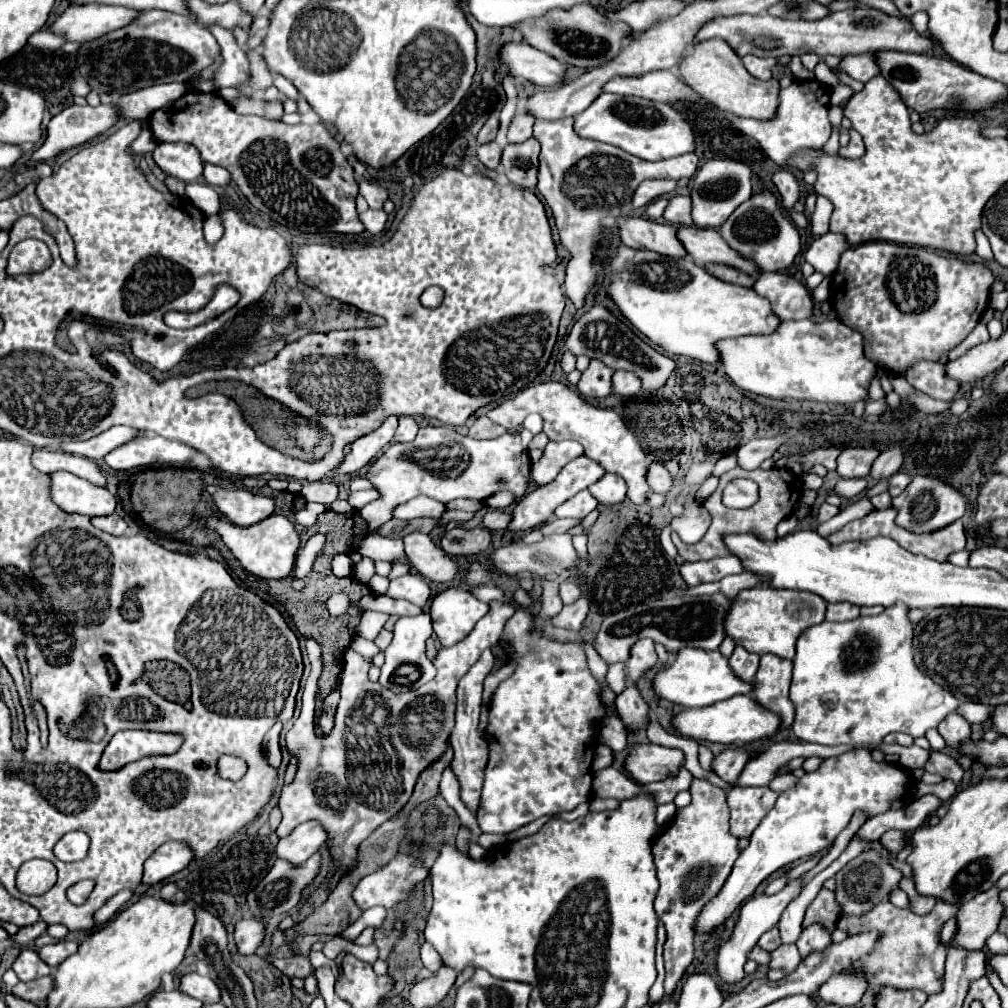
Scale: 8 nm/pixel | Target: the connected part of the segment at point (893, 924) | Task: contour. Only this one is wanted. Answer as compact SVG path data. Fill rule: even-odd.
M879 902L865 914L859 916L845 914L843 918L839 918L837 928L847 932L849 936L861 932L879 932L877 946L869 954L855 960L849 968L841 970L841 974L851 974L861 970L863 976L867 978L869 986L861 998L861 1004L873 1004L877 994L885 986L897 990L923 990L925 994L941 992L947 950L939 938L939 930L949 918L955 916L955 912L957 906L949 906L947 902L937 902L933 912L929 912L927 916L917 916L917 914L909 914L909 910L893 906L891 902Z

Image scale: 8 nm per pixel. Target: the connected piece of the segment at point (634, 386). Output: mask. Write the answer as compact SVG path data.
M617 370L613 374L613 392L621 396L633 396L641 390L641 380L629 370Z

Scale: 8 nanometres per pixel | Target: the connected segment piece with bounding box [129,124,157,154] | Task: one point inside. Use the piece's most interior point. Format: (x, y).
(143, 144)

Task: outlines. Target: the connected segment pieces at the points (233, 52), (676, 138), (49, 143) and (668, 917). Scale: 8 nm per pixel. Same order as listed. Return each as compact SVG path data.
M215 26L215 28L209 28L209 30L211 30L211 34L215 34L217 42L223 46L221 48L223 66L213 76L213 80L219 86L243 86L251 76L245 46L239 46L233 32L227 30L227 28Z
M601 94L587 110L575 114L575 130L581 138L613 144L637 158L657 162L697 150L697 136L691 124L669 104L645 98L621 98L617 94Z
M101 104L97 108L91 106L67 106L61 114L53 116L47 126L47 140L39 150L33 152L33 162L53 160L61 150L71 146L85 144L95 136L109 130L119 120L115 106Z
M697 778L693 780L689 792L693 802L679 808L675 820L667 822L659 838L653 840L653 858L659 880L655 910L667 928L667 940L663 944L667 996L675 992L677 982L693 962L693 922L697 914L713 896L717 896L739 856L737 838L729 832L729 806L725 802L725 792Z

